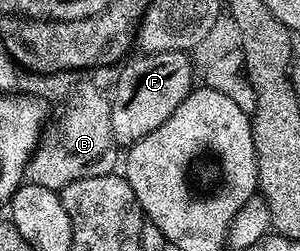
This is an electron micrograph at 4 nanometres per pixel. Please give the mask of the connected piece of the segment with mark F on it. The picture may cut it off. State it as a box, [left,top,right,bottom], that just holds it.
[112,52,196,146]

